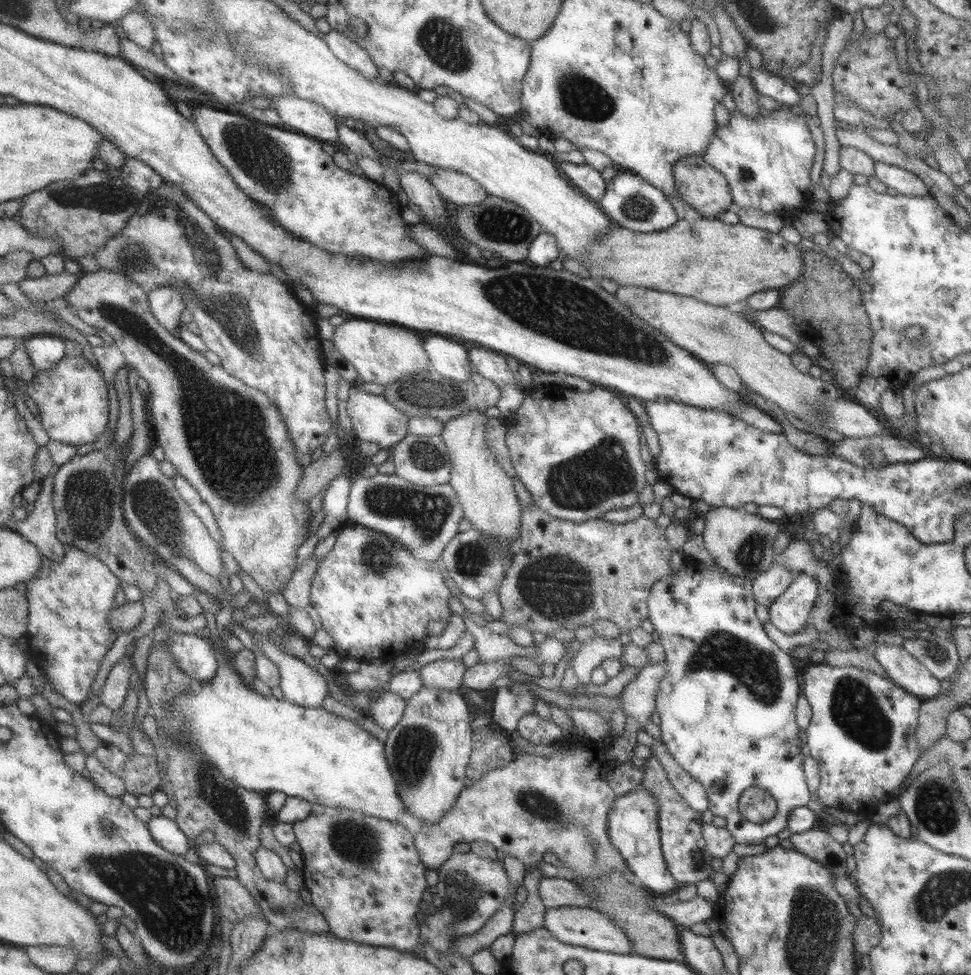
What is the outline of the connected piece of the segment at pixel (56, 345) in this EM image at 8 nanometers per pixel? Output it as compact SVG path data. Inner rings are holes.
M55 336L27 338L27 353L37 370L53 369L63 359L63 340Z

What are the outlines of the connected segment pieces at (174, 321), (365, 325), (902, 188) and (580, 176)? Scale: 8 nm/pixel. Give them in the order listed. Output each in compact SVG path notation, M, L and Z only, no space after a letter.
M161 286L146 294L150 312L166 331L175 333L180 325L180 314L186 308L184 298L173 286Z
M347 320L334 326L332 344L343 359L356 370L358 378L375 384L391 384L398 378L407 377L421 371L431 371L427 353L423 351L423 341L415 332L401 326L387 326L369 320Z
M874 162L873 176L876 176L887 187L893 188L899 195L930 194L930 186L916 175L895 165Z
M572 162L556 163L557 169L568 178L589 200L596 201L601 198L605 190L605 183L598 170L593 170L588 164L573 164Z

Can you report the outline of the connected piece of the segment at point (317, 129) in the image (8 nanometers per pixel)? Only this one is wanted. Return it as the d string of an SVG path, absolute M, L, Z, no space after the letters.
M279 95L268 99L270 108L279 115L279 120L301 132L301 135L331 144L337 141L337 122L320 104L295 95Z

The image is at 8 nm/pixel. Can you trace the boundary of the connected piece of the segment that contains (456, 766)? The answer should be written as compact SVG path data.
M421 687L406 701L401 719L382 742L402 806L423 825L439 822L464 787L465 768L473 748L472 720L464 698L455 691L428 692Z

